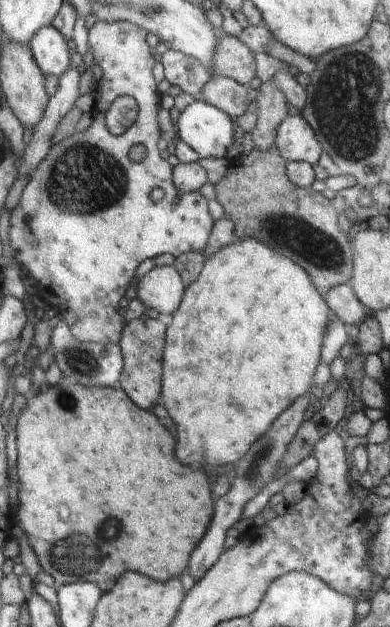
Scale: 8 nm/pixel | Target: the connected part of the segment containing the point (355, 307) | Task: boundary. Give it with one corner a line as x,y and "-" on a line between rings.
350,284
331,287
323,295
330,309
344,324
358,325
368,315
362,302
355,296

